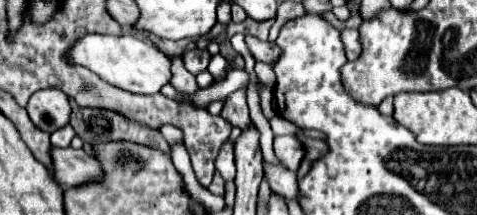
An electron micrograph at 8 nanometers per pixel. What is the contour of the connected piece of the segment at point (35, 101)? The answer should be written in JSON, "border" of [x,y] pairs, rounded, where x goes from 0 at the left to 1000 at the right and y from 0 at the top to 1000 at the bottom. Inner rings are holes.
{"border":[[[94,414],[65,442],[57,526],[69,581],[94,619],[115,619],[145,572],[149,498],[136,433],[124,414]]]}

